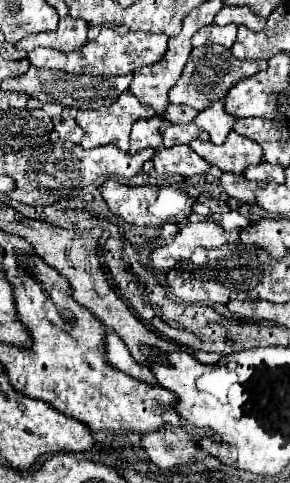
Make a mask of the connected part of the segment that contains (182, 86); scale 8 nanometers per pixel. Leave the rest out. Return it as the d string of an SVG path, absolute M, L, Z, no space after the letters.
M205 44L201 48L193 48L193 52L183 68L181 78L169 92L169 102L171 104L187 104L197 110L205 110L209 104L223 100L225 94L229 92L229 88L233 88L239 80L249 78L249 76L257 74L259 70L267 70L267 62L249 62L249 60L241 62L239 58L233 58L231 50L227 50L223 46Z

